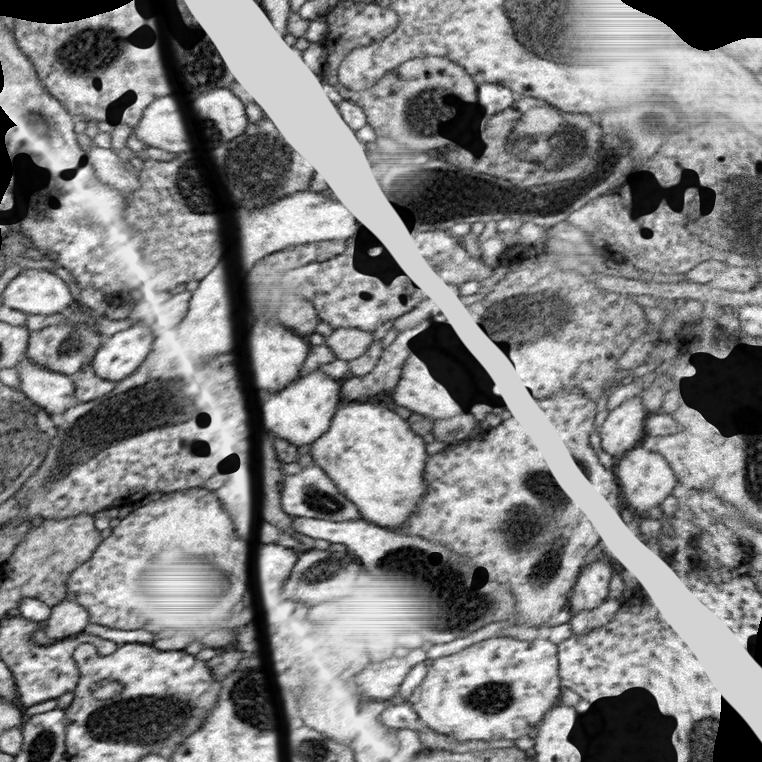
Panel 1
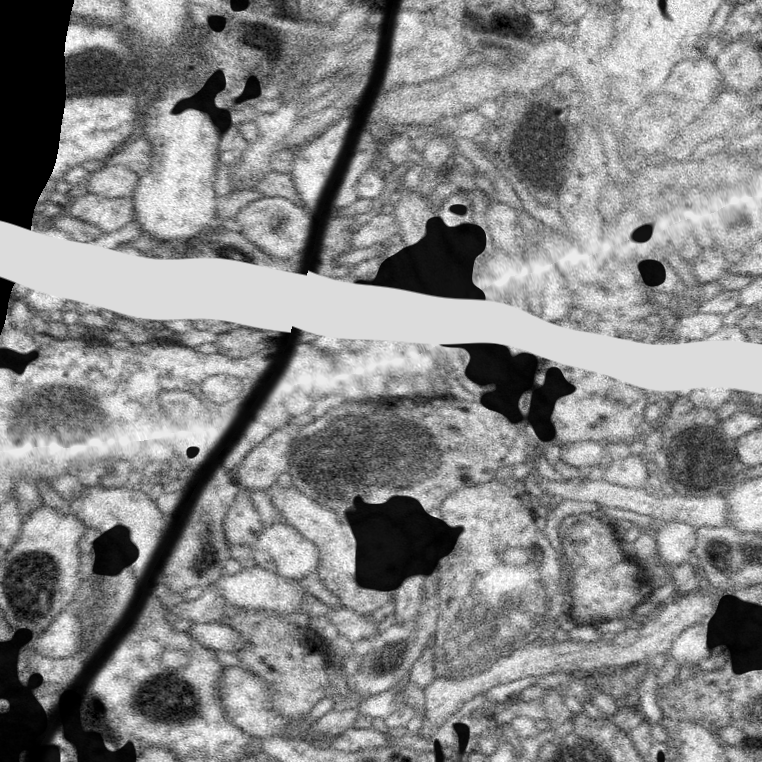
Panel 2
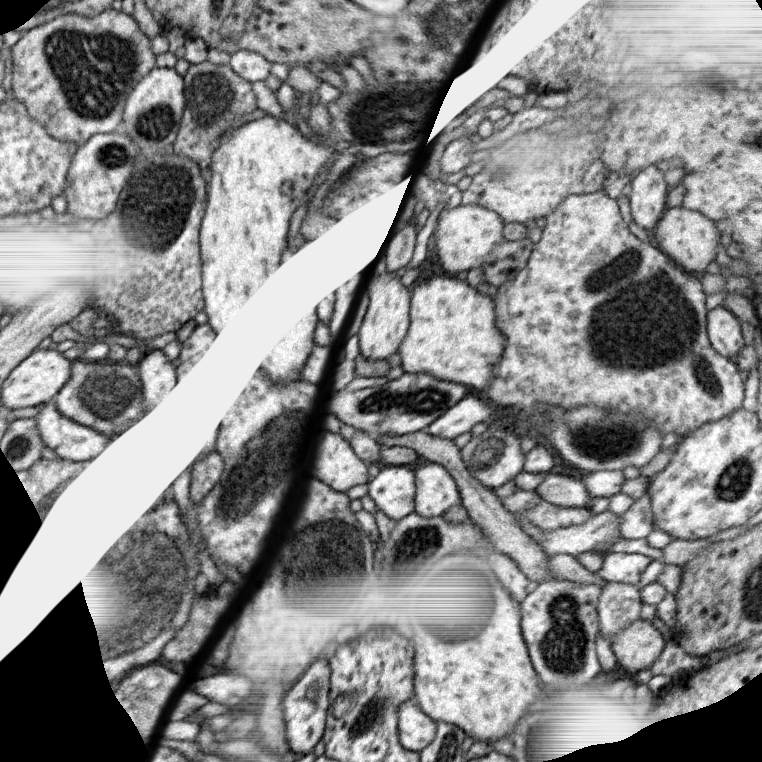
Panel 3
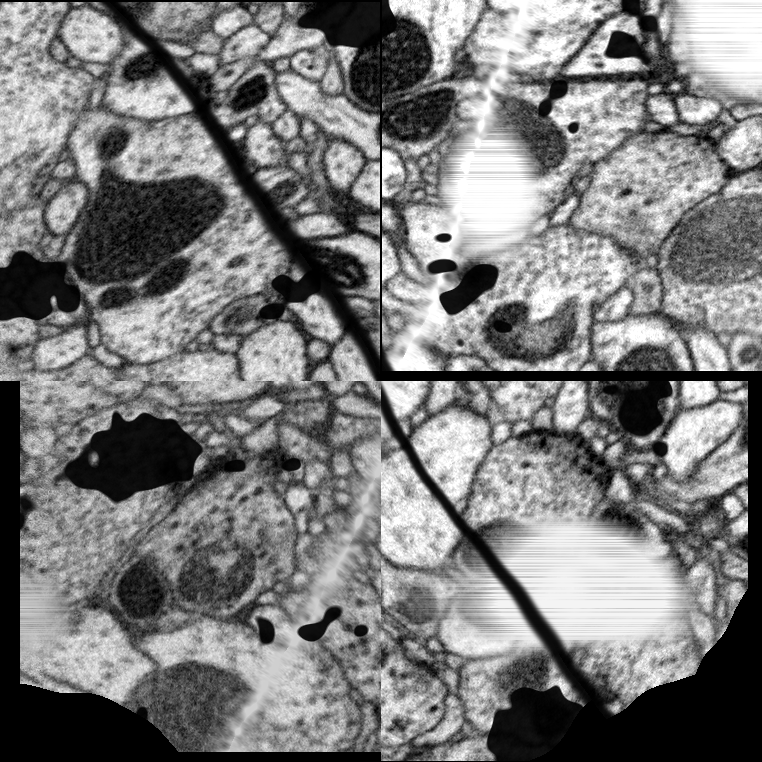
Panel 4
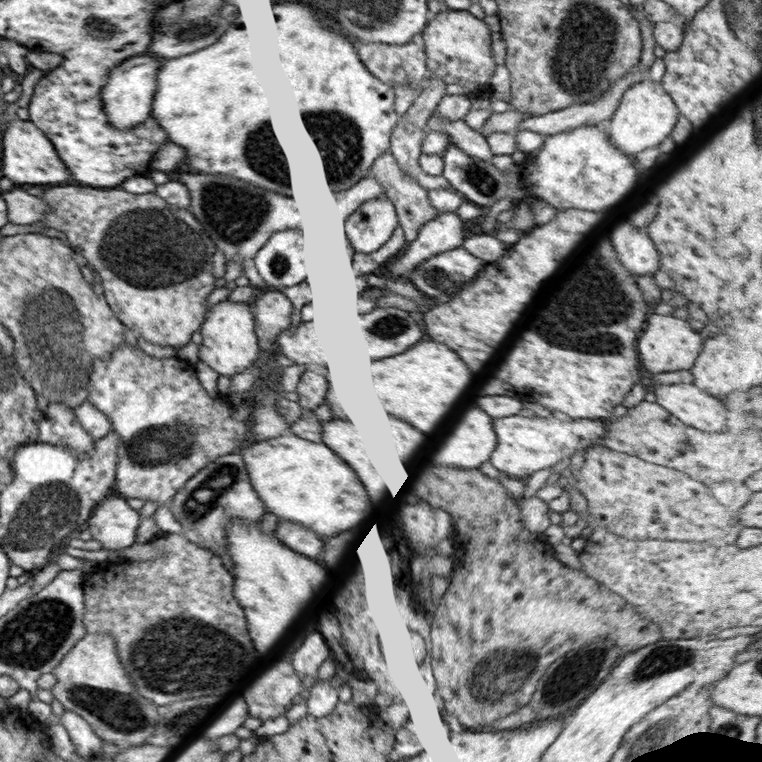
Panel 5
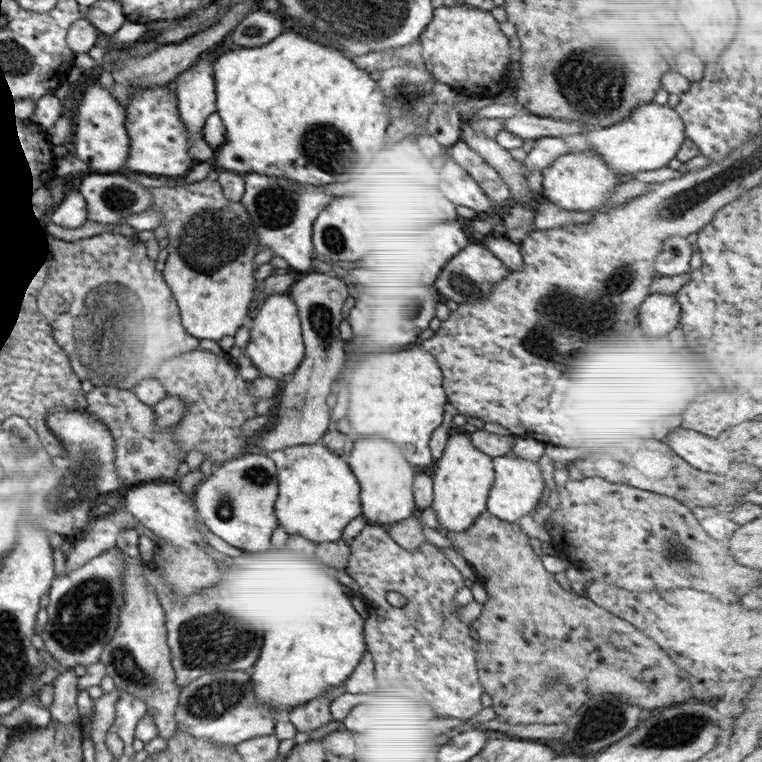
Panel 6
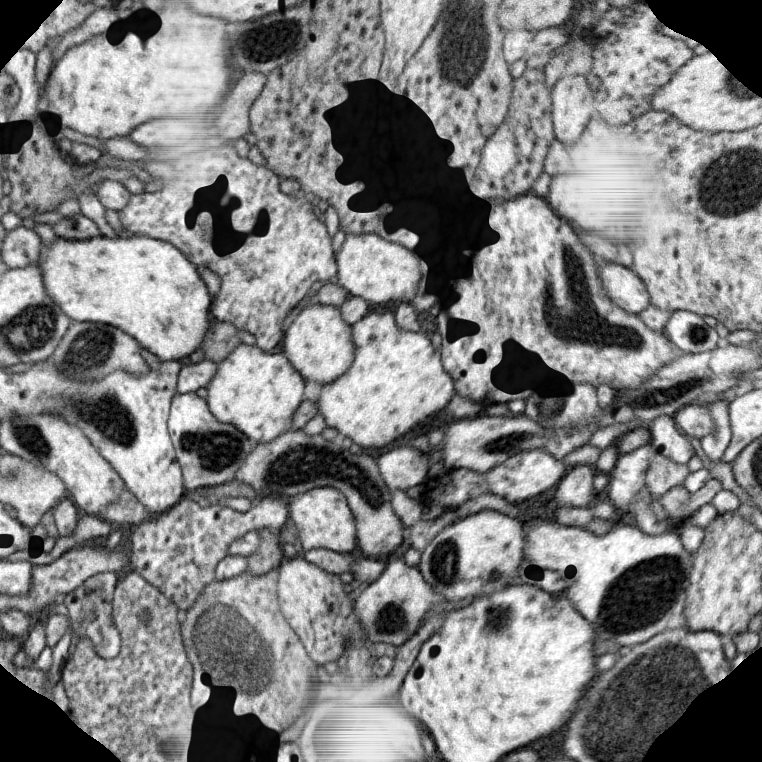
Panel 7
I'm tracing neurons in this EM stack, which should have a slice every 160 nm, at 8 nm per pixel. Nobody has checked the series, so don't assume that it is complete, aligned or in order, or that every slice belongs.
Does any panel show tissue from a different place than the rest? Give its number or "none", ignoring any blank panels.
2

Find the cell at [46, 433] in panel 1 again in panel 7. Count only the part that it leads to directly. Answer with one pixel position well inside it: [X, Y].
[136, 707]

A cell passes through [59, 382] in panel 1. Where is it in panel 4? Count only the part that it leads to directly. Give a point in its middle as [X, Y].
[713, 365]

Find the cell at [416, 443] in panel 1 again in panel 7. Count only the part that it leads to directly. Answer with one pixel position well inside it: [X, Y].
[387, 387]

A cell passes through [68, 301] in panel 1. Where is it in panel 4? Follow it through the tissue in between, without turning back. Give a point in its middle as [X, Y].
[695, 434]

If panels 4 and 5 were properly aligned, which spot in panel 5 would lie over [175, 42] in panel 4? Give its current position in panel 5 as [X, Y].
[546, 108]

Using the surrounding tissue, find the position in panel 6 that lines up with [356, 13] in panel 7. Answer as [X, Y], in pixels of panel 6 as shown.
[644, 675]

